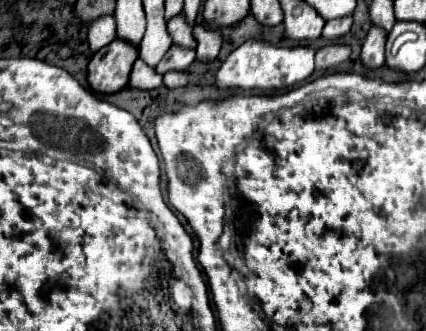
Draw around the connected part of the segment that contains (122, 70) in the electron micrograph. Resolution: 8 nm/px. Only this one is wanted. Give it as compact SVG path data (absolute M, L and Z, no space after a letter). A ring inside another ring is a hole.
M114 39L110 45L94 53L88 69L88 81L98 93L116 93L128 85L130 71L138 59L138 47L124 39Z

